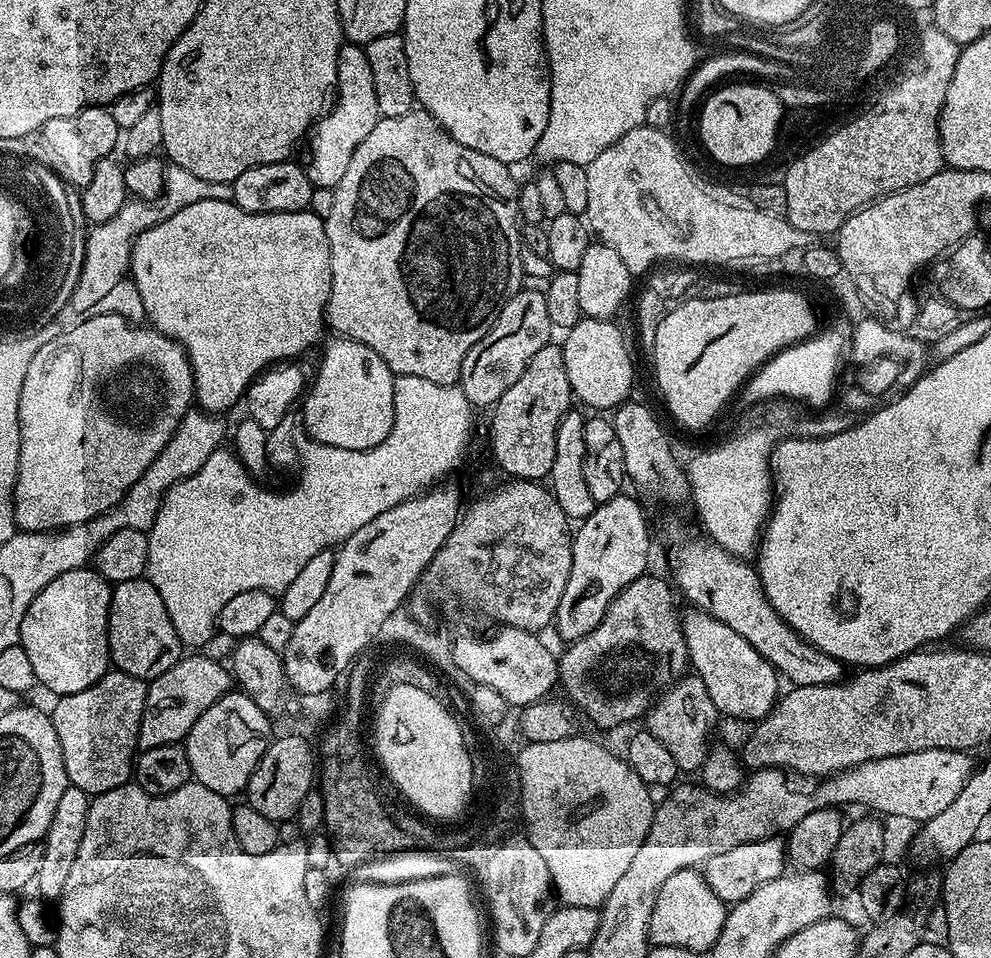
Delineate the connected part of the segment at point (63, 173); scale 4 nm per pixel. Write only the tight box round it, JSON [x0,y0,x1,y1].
[42,106,122,190]

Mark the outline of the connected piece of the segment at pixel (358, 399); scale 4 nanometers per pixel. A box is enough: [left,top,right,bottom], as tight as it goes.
[303,338,394,452]

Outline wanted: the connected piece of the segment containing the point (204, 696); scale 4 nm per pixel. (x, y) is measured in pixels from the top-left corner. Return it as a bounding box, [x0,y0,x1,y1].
[138,654,234,749]

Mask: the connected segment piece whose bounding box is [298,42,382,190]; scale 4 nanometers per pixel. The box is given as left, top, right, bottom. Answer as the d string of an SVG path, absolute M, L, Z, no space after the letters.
M341 43L334 103L312 125L299 149L298 163L306 178L310 178L313 189L336 189L350 166L350 158L354 158L354 150L362 146L366 134L370 134L370 130L374 130L381 119L378 98L374 94L374 78L370 74L370 61L367 60L363 47L359 44Z

